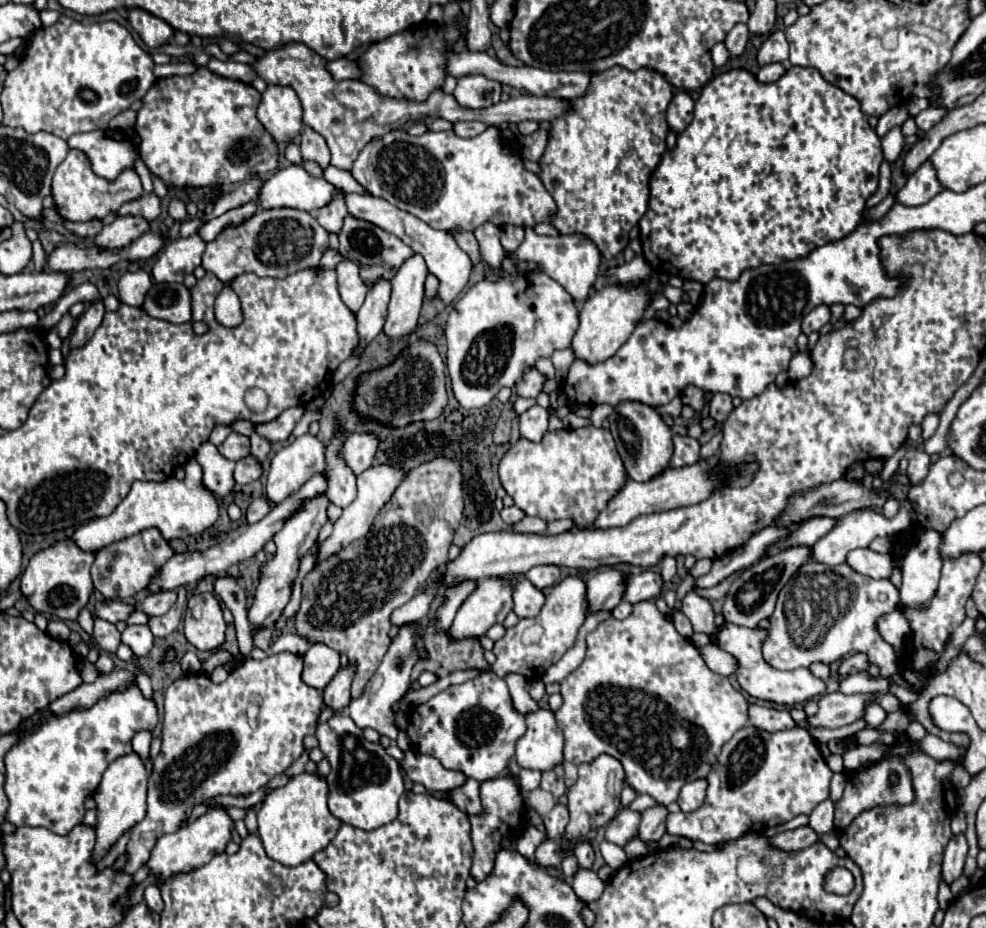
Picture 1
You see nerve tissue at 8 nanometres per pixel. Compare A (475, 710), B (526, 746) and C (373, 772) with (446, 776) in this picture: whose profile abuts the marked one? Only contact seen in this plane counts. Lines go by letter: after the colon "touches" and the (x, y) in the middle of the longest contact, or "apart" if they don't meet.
A: touches (440, 762)
B: apart
C: touches (402, 771)

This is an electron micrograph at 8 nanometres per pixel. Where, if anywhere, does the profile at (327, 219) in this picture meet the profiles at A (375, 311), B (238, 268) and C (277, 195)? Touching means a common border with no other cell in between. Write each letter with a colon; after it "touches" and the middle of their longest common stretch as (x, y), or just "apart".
A: apart
B: touches (320, 224)
C: touches (329, 203)

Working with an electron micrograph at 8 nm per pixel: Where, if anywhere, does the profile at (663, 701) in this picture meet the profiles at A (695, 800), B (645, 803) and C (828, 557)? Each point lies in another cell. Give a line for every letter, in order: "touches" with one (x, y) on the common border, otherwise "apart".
A: touches (686, 783)
B: touches (649, 796)
C: apart

